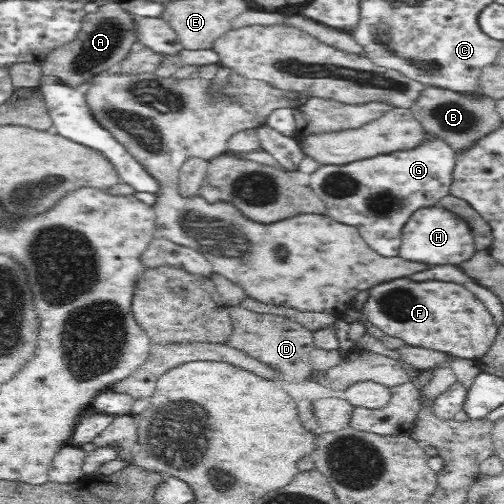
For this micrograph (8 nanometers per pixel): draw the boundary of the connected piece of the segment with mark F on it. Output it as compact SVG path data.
M410 277L379 282L368 289L367 301L362 304L361 311L382 335L400 338L406 345L435 350L452 357L478 359L494 342L496 324L494 316L486 305L463 284L442 281L416 282Z

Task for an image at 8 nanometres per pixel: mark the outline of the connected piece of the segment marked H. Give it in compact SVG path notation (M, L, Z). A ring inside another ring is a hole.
M442 206L428 208L418 208L412 212L404 228L402 228L402 238L399 256L410 262L433 265L454 264L470 260L478 250L476 250L475 237L468 222Z

